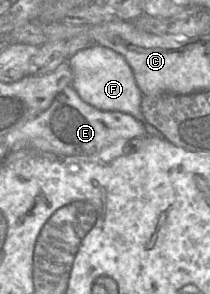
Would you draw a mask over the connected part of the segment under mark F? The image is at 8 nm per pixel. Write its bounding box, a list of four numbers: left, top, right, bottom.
[68,45,164,138]

